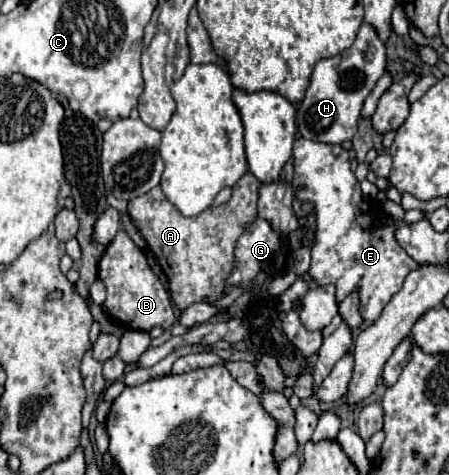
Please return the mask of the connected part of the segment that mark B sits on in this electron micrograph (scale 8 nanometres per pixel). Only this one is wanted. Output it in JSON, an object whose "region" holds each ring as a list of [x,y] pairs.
{"region":[[[124,228],[118,230],[114,242],[106,248],[104,256],[98,264],[98,278],[104,282],[108,298],[104,302],[104,312],[120,322],[128,330],[142,330],[148,332],[156,326],[160,328],[172,328],[176,322],[170,296],[158,276],[150,270],[144,252],[132,242],[132,238],[126,234]]]}

